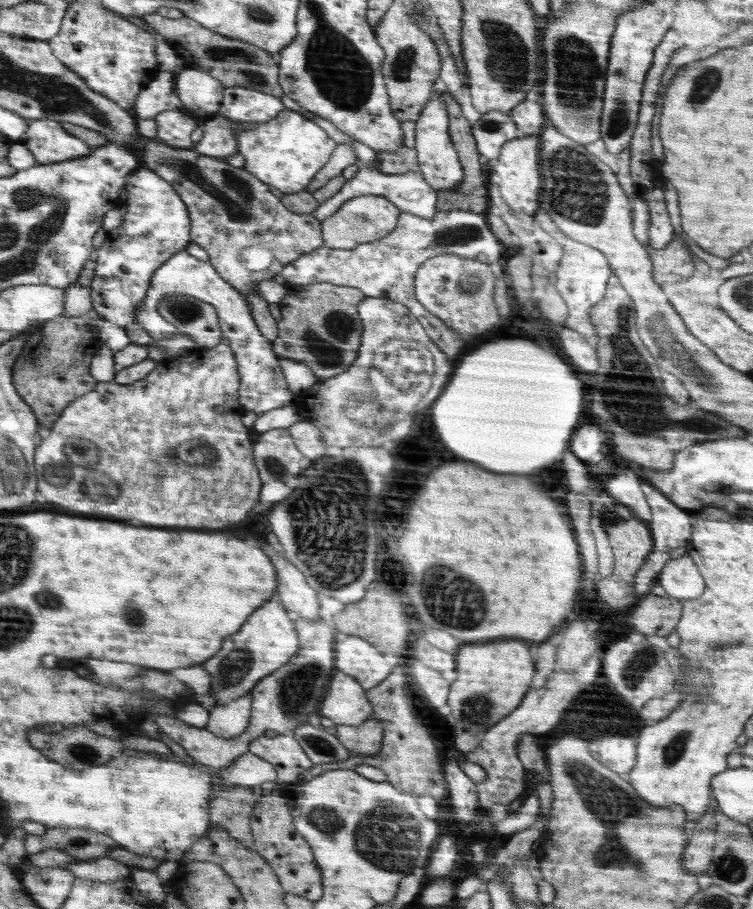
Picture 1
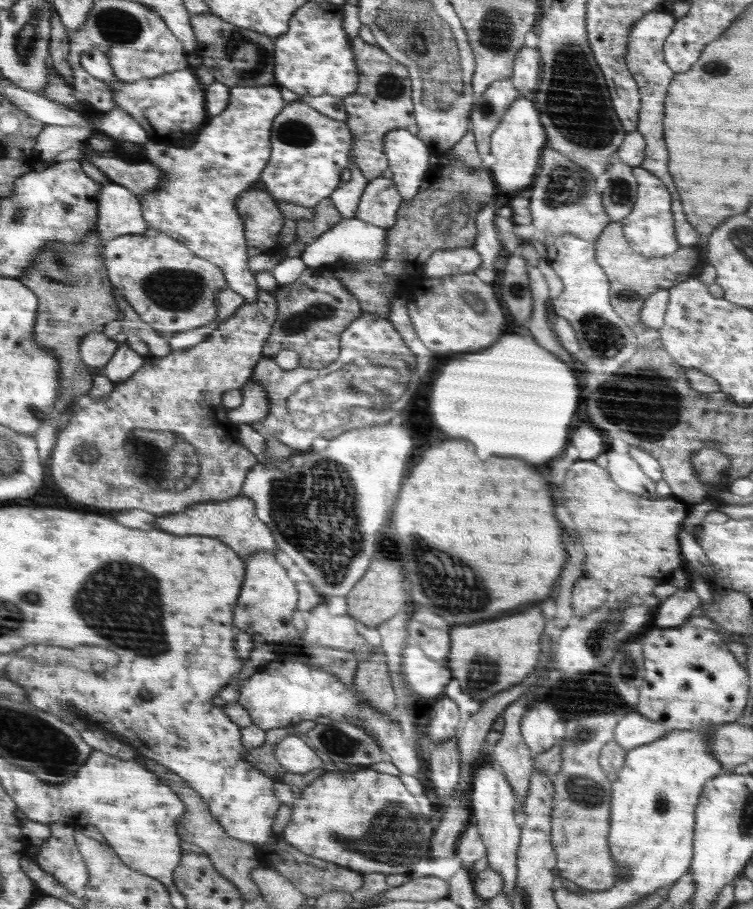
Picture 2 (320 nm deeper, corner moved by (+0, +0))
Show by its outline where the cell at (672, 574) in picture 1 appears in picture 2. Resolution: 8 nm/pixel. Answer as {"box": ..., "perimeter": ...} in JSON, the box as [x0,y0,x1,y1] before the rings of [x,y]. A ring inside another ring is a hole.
{"box":[651,589,701,628],"perimeter":[[[677,589],[660,606],[657,606],[651,620],[657,628],[668,628],[686,623],[690,618],[690,612],[701,604],[695,591],[688,589]]]}

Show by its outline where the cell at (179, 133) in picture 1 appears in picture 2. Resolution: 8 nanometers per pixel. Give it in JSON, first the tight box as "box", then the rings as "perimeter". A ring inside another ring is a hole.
{"box":[80,50,211,146],"perimeter":[[[94,50],[85,53],[80,61],[85,71],[92,73],[98,82],[113,86],[113,100],[116,100],[116,107],[130,113],[130,116],[137,120],[137,123],[145,130],[147,140],[177,146],[177,142],[186,136],[195,139],[200,129],[211,119],[206,108],[207,88],[202,88],[198,73],[194,71],[196,68],[192,67],[186,72],[162,75],[149,81],[120,84],[114,78],[113,67],[105,53]]]}

